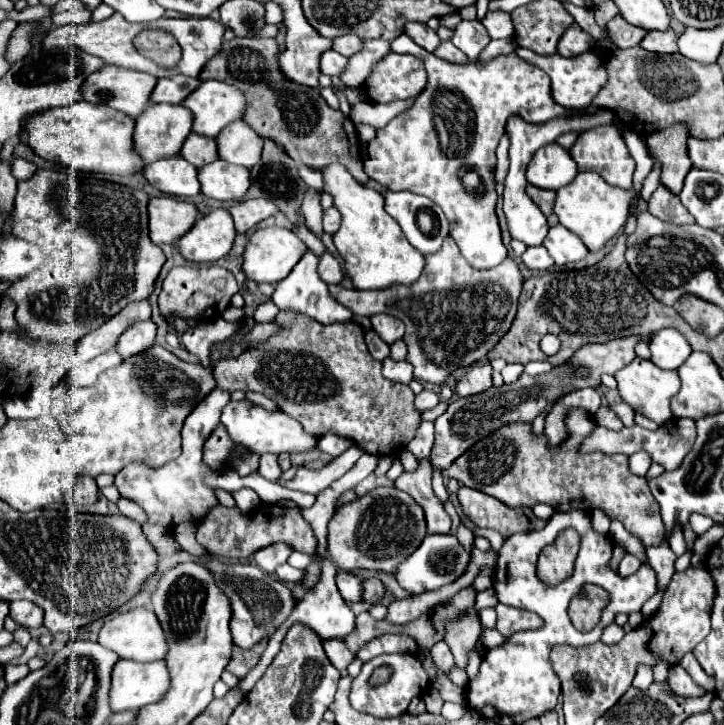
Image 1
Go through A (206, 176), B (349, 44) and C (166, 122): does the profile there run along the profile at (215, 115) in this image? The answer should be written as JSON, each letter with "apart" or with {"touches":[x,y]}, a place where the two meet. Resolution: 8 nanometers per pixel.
{"A":"apart","B":"apart","C":{"touches":[192,114]}}

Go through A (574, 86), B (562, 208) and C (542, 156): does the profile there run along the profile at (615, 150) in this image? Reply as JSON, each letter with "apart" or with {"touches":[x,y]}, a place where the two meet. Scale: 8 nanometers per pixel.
{"A":"apart","B":{"touches":[606,179]},"C":{"touches":[574,160]}}

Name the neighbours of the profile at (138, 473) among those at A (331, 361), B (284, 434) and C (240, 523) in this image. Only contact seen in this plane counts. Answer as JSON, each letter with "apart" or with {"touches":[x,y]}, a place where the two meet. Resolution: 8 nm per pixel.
{"A":{"touches":[222,389]},"B":{"touches":[221,411]},"C":{"touches":[208,513]}}

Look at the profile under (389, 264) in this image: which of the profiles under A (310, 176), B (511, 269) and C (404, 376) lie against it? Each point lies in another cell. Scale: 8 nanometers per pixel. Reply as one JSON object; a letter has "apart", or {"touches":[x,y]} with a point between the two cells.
{"A":{"touches":[323,179]},"B":{"touches":[398,283]},"C":"apart"}

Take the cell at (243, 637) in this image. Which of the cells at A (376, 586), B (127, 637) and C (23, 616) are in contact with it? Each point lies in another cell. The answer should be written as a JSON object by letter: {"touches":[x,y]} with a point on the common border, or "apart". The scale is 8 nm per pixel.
{"A":"apart","B":"apart","C":"apart"}

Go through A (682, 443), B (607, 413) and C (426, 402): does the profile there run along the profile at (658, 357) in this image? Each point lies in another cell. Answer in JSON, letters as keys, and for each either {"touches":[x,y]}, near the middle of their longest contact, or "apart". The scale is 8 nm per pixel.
{"A":"apart","B":"apart","C":"apart"}

